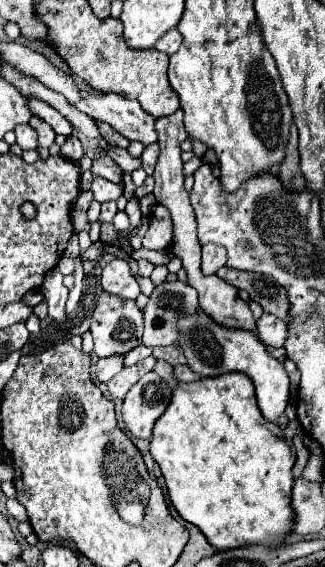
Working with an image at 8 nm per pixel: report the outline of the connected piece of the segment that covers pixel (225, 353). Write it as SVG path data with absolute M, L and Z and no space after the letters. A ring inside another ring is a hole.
M202 310L194 316L186 316L178 322L182 336L180 336L180 348L186 354L188 366L198 372L200 376L218 376L224 372L244 372L256 386L256 398L258 406L262 410L262 416L270 422L278 422L278 418L284 414L288 398L290 398L290 378L284 370L284 366L272 358L256 334L242 332L242 330L230 330L220 328L216 322L212 322Z

